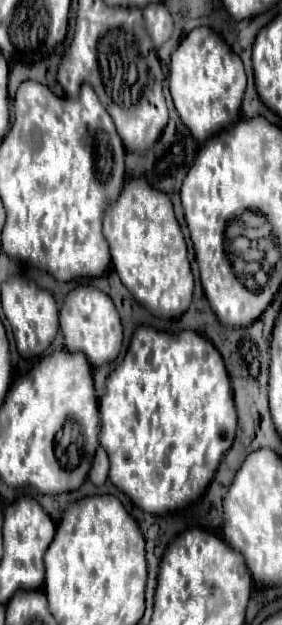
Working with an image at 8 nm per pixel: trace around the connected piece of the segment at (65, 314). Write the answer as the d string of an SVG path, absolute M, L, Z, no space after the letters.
M78 285L68 293L60 309L60 329L64 335L64 345L70 353L84 353L88 363L98 369L118 357L122 347L122 325L112 299L92 285Z

